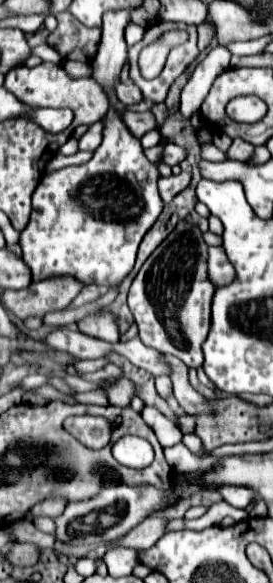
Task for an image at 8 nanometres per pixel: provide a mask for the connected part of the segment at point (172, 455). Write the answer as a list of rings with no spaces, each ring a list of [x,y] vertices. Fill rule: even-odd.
[[[183,443],[165,449],[165,457],[167,463],[171,465],[171,469],[175,471],[185,471],[185,473],[193,473],[193,471],[209,471],[211,465],[217,461],[217,457],[209,457],[209,459],[199,459],[195,457]]]

